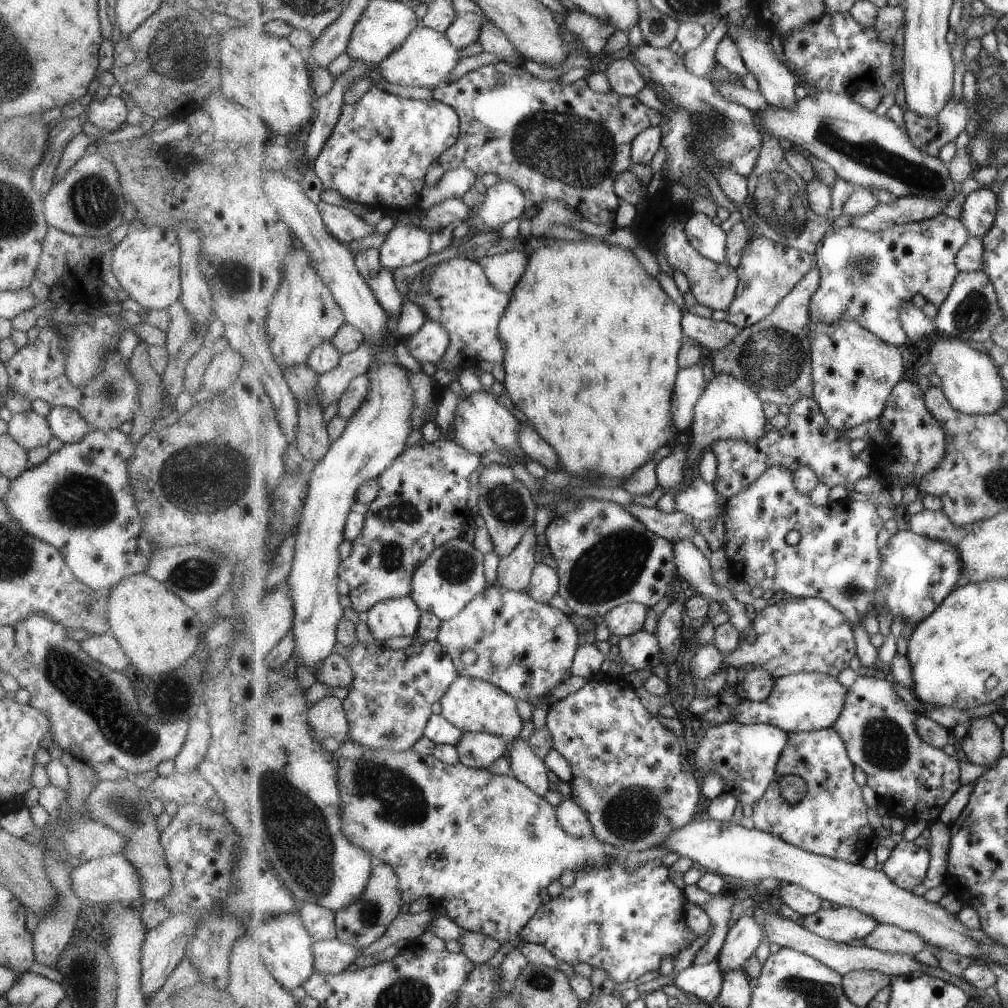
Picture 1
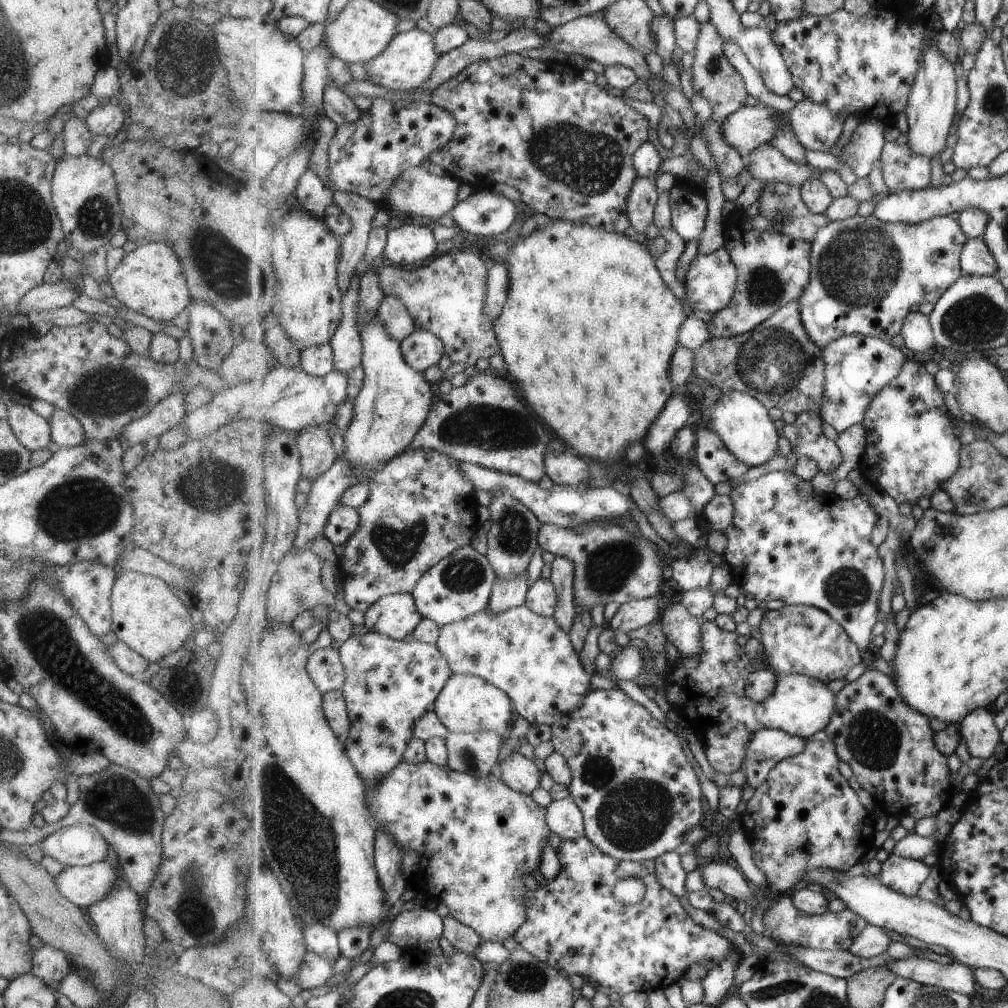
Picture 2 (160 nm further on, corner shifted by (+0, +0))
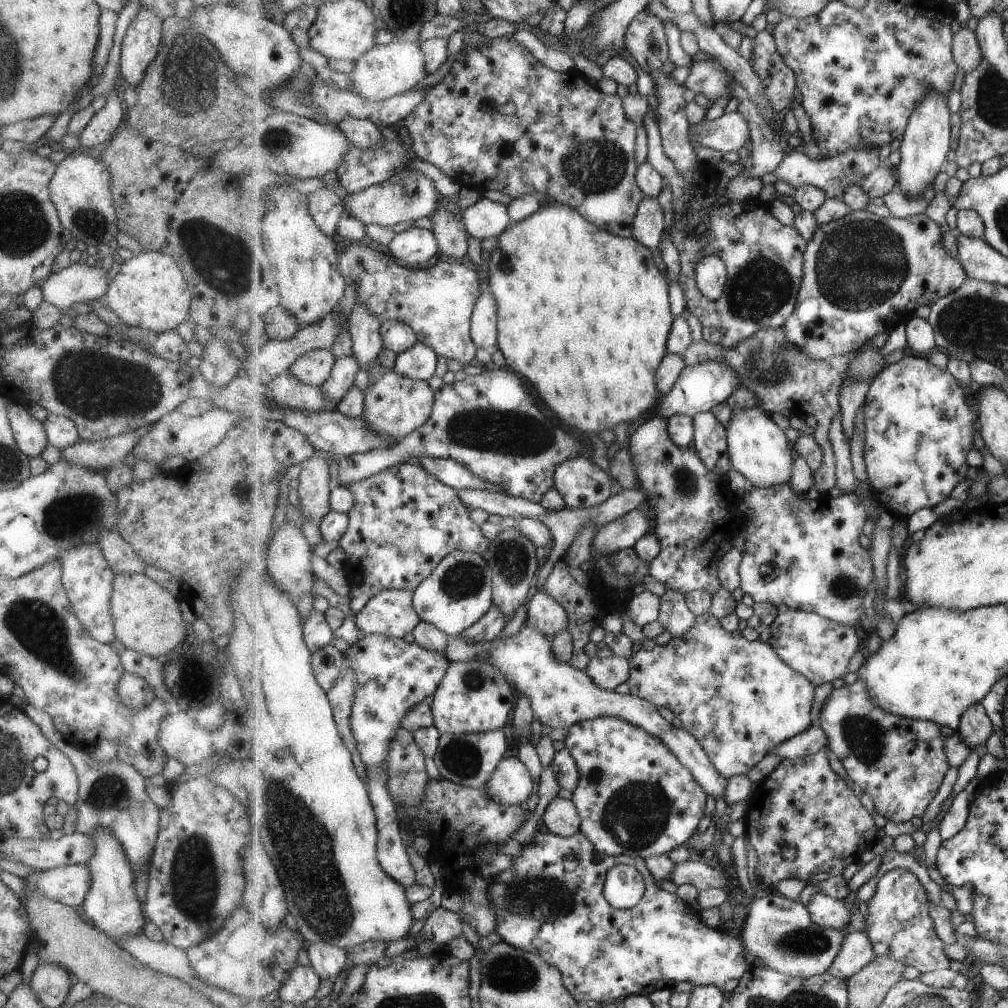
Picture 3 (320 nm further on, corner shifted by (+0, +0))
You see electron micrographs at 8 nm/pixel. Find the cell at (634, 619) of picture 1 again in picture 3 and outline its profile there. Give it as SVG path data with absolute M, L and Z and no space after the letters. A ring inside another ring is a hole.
M643 591L638 595L631 595L625 606L625 613L633 624L643 627L659 621L662 612L662 598L660 594Z

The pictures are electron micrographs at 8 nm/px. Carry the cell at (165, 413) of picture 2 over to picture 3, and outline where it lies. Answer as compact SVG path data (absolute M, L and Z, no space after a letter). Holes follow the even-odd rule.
M150 426L135 428L131 432L123 432L118 436L113 436L99 441L85 441L79 439L75 444L67 446L60 451L61 458L94 470L109 471L118 461L123 461L127 453L133 451L133 448L139 438L149 432Z

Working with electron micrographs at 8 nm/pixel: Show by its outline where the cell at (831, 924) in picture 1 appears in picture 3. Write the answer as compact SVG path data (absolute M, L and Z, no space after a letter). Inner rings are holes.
M776 890L749 903L750 911L742 931L743 945L763 962L766 969L796 978L811 978L827 973L843 950L850 929L833 930L816 924L799 900L791 900Z

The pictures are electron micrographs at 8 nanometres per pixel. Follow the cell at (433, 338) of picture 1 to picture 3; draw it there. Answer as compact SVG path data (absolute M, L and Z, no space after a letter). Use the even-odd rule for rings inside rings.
M417 342L415 346L396 356L395 370L414 380L429 381L438 373L438 353L427 342Z

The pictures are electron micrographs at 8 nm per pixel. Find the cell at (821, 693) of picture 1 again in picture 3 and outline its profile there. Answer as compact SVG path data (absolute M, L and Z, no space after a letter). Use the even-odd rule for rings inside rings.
M710 613L697 617L692 630L672 637L669 643L652 650L640 650L631 659L630 694L672 711L707 752L717 771L725 779L749 772L771 748L807 732L813 726L811 706L815 684L785 664L768 641L747 640L741 631L729 632Z

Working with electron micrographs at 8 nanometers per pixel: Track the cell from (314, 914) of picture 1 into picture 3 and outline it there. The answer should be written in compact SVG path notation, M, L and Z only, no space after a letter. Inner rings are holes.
M327 942L307 944L311 965L319 972L319 976L333 983L337 976L348 968L348 952L345 948L333 946Z

